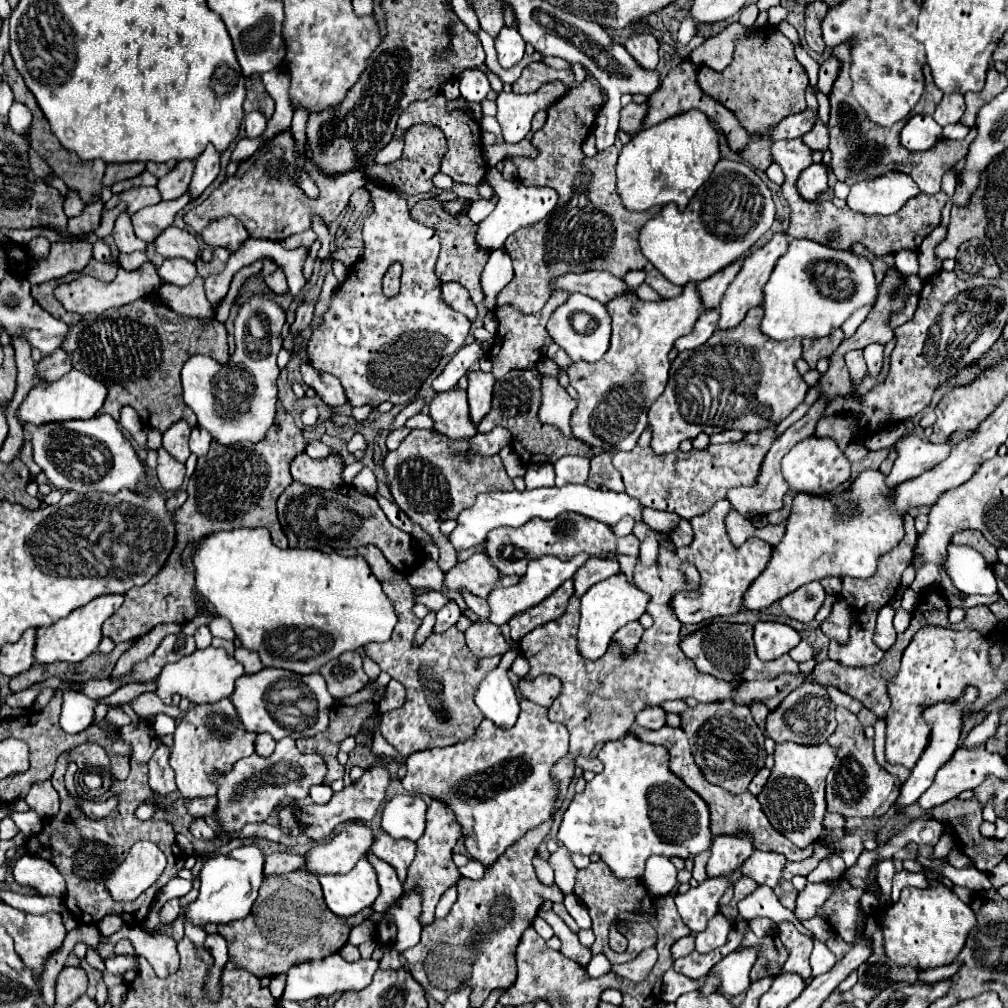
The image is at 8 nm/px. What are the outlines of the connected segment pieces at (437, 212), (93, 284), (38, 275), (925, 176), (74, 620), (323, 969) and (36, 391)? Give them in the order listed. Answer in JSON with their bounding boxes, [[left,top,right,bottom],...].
[[410,198,490,304],[54,262,162,314],[28,240,92,284],[910,128,978,194],[36,594,124,664],[282,952,378,1002],[18,370,108,424]]

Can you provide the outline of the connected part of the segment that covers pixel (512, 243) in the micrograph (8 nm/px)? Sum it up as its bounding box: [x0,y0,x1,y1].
[496,62,660,314]

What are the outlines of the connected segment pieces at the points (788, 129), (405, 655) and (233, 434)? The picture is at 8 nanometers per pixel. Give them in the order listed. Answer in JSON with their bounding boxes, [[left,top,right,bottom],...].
[[766,110,816,140],[366,580,500,758],[182,296,286,446]]

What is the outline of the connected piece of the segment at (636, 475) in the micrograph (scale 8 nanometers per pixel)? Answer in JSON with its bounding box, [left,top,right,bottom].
[614,426,778,518]

